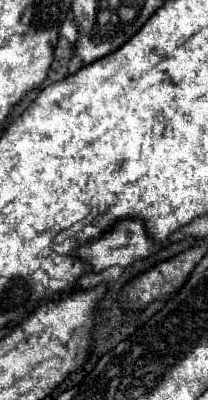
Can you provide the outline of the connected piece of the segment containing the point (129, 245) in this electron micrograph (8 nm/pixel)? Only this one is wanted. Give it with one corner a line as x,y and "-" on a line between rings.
132,221
120,223
116,231
108,231
108,235
104,235
104,239
96,239
92,247
84,247
84,251
80,251
80,259
88,259
94,273
100,273
112,265
128,267
134,261
156,253
158,249
160,247
152,247
152,243
148,243
144,225

